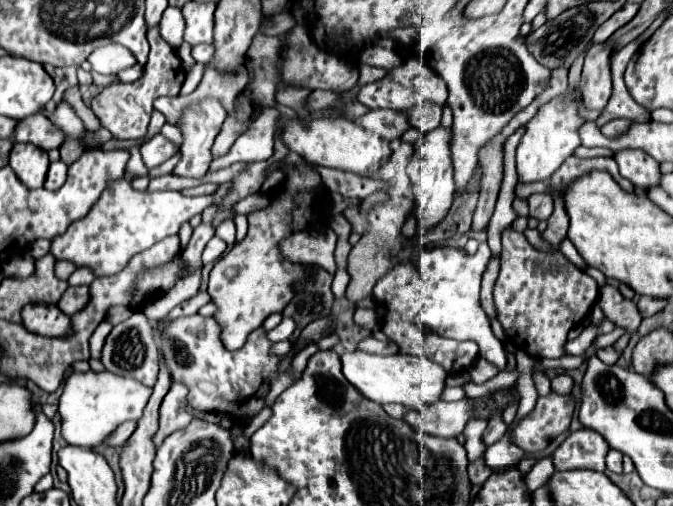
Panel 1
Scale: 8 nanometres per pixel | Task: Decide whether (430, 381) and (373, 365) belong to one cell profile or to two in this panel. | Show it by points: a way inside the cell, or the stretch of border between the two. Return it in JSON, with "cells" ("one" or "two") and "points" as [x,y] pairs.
{"cells":"one","points":[[426,378],[401,383]]}

